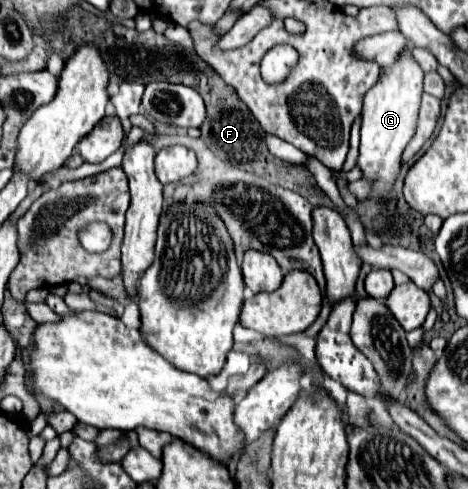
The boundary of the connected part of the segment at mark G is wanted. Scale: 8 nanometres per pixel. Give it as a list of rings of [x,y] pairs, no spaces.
[[[405,48],[397,60],[379,76],[375,86],[365,94],[361,112],[361,146],[357,164],[367,178],[373,180],[375,194],[385,194],[399,172],[399,160],[407,142],[415,134],[417,112],[423,94],[423,70],[413,58],[411,50]]]

